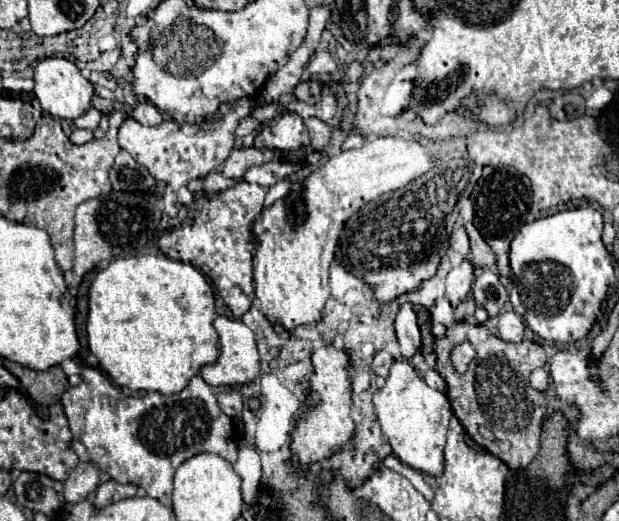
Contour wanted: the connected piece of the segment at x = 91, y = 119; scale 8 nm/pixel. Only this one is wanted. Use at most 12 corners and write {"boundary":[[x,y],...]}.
{"boundary":[[91,107],[73,125],[95,131],[101,111]]}

